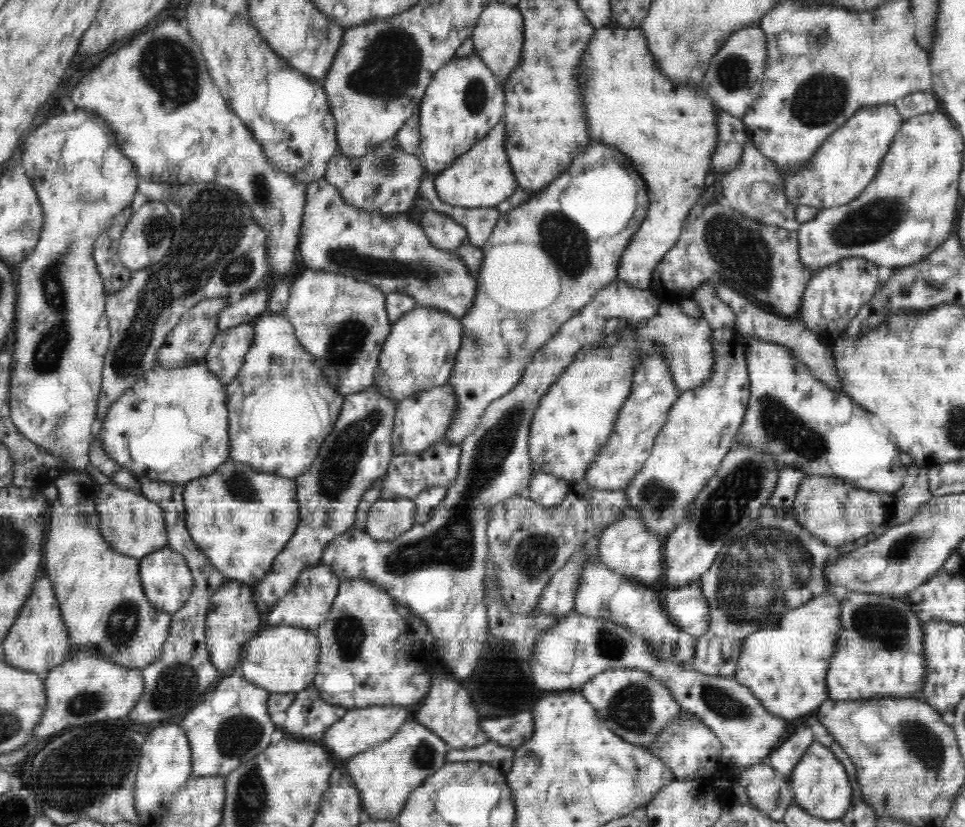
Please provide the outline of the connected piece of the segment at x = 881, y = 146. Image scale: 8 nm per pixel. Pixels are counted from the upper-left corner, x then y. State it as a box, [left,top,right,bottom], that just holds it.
[782,103,904,209]

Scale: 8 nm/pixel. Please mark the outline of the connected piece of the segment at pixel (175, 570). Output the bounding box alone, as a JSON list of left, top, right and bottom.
[140,546,194,614]

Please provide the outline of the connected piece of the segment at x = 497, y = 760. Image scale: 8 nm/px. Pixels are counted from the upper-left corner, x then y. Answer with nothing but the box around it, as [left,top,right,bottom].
[446,741,514,773]

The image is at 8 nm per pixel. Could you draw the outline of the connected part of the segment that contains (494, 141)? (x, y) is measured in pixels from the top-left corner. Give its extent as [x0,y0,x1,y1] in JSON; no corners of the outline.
[434,118,518,208]

